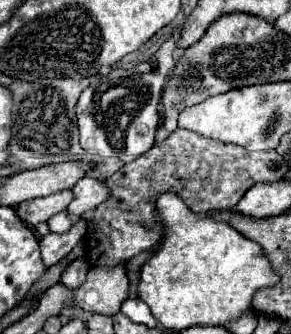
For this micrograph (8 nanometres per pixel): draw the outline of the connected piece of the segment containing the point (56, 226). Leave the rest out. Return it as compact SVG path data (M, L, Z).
M60 212L60 214L56 214L56 216L52 216L52 218L48 220L48 226L50 226L52 232L62 234L64 230L68 230L68 228L72 226L72 220L70 220L70 216L68 216L66 212Z

